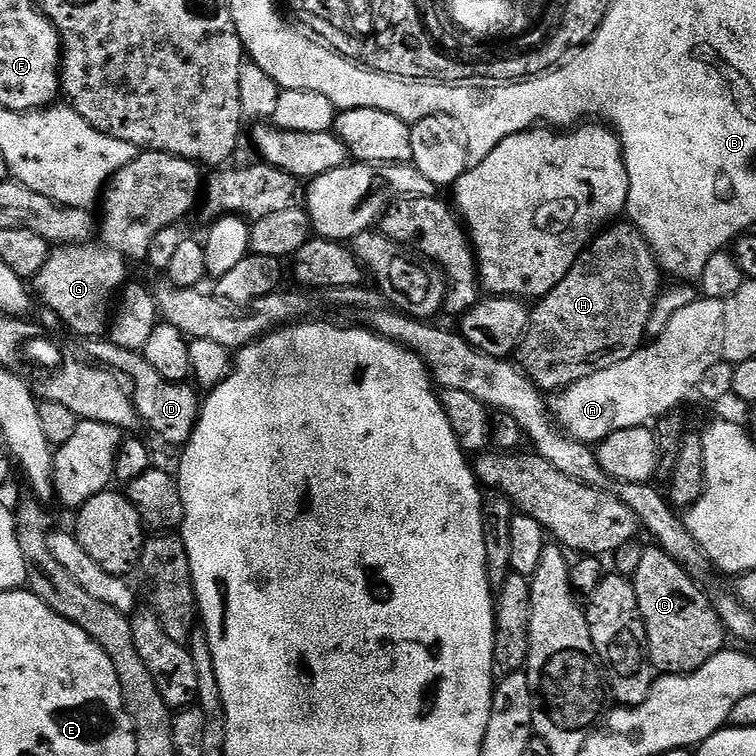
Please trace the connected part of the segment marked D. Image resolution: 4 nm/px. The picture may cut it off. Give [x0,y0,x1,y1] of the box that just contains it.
[87,338,201,444]

